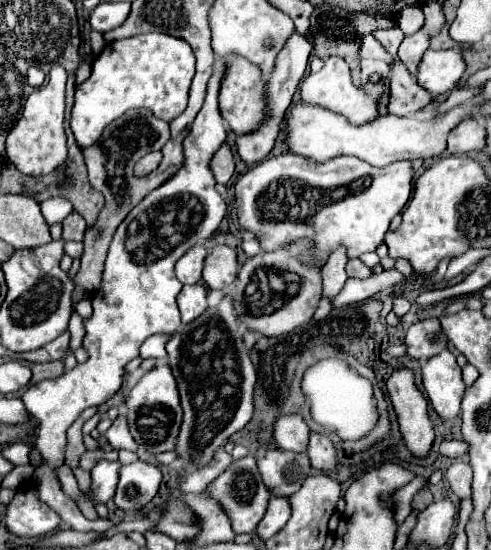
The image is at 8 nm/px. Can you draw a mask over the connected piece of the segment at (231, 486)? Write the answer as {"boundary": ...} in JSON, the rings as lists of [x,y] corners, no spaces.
{"boundary":[[[245,455],[243,459],[237,459],[231,463],[231,467],[227,467],[205,491],[207,497],[215,499],[223,511],[227,513],[231,527],[235,533],[253,533],[257,523],[263,519],[265,511],[267,511],[267,503],[271,493],[267,491],[267,487],[261,481],[261,473],[255,465],[255,457],[253,455]]]}

